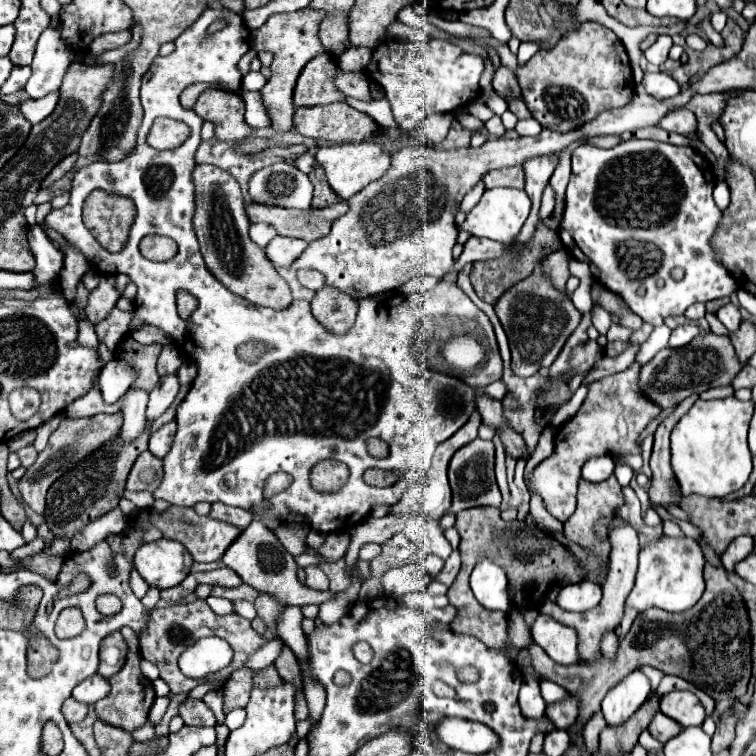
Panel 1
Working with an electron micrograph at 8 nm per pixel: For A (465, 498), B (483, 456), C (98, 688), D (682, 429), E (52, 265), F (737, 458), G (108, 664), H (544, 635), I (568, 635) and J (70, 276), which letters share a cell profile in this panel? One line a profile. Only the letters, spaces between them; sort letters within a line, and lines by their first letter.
A B
C
D F
E
G
H I
J

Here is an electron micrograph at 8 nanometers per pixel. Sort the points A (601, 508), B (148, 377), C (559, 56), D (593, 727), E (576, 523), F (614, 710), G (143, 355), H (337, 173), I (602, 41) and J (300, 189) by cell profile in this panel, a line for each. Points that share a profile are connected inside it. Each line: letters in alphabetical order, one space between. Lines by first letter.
A E
B G
C I
D
F
H
J

